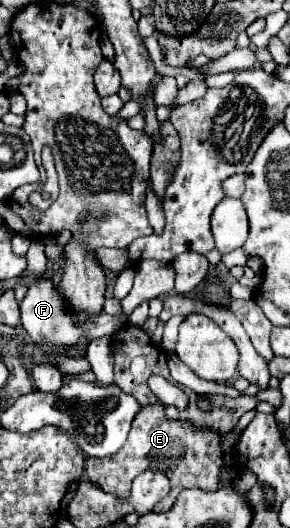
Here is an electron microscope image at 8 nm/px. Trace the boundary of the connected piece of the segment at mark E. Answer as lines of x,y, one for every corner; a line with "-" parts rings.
152,404
152,406
144,406
140,416
136,416
136,420
132,422
132,430
128,434
126,446
112,458
88,458
86,474
104,492
110,492
126,500
130,496
130,484
138,474
146,470
164,472
170,480
170,494
168,498
160,500
152,508
152,512
164,512
174,504
176,494
182,488
198,486
210,492
216,490
222,464
224,464
222,436
216,430
194,428
192,422
188,420
172,420
166,416
164,406

